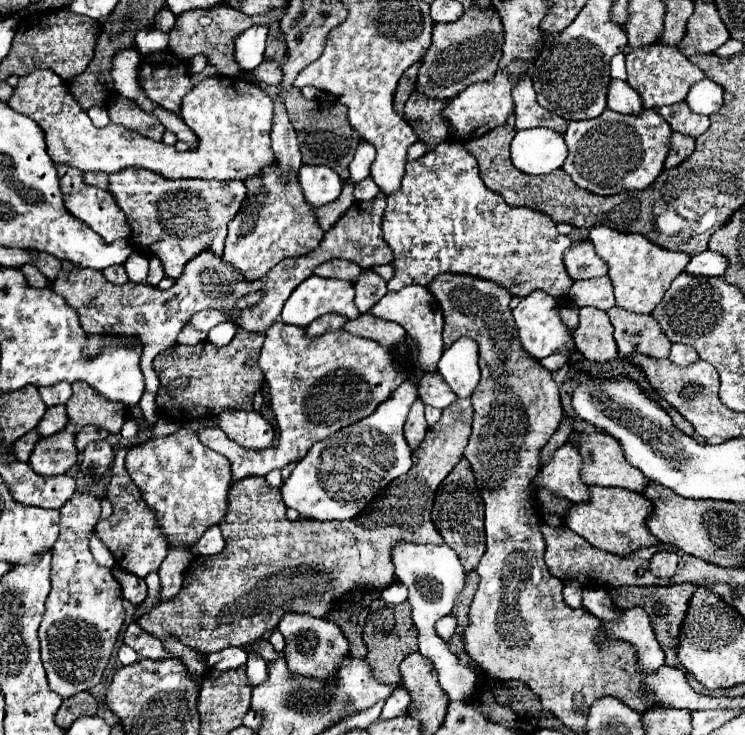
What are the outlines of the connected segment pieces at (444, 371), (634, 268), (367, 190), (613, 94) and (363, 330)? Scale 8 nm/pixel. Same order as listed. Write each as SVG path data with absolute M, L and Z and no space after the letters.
M460 338L444 350L438 372L458 398L470 398L480 381L478 345L470 338Z
M594 226L590 230L590 242L594 244L596 254L608 264L610 280L614 284L616 306L636 312L636 314L650 314L654 306L660 302L664 292L670 288L672 280L686 268L690 256L684 252L672 252L660 248L638 234L624 234L612 230L608 226Z
M370 176L354 186L354 198L356 200L374 200L378 196L378 192L380 192L380 188L376 186L376 182Z
M612 80L608 86L608 108L620 114L640 114L644 110L638 92L622 80Z
M362 314L356 320L348 320L342 326L346 332L354 334L354 336L364 336L364 338L372 338L374 342L386 346L386 348L394 348L400 346L406 338L406 330L390 320L382 320L376 318L372 314Z

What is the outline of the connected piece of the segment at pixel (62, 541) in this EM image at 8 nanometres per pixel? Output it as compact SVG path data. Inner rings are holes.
M74 492L72 500L60 508L60 536L52 548L52 592L38 636L48 686L62 698L92 690L100 682L126 620L120 584L110 568L94 562L88 546L92 524L98 518L100 498L90 492Z

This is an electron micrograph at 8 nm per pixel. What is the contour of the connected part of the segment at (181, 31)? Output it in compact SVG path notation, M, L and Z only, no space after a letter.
M228 4L216 6L212 10L190 10L176 18L176 26L170 32L170 50L182 60L190 60L196 54L204 54L212 66L218 68L222 76L238 76L240 68L234 68L234 36L244 32L254 24L272 24L278 22L284 12L268 12L264 16L246 16L238 10L232 10Z

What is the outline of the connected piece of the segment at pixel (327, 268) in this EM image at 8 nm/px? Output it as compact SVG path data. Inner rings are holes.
M332 260L330 264L320 264L318 268L314 268L316 276L338 278L338 280L348 280L348 282L356 282L360 272L362 272L360 266L356 266L354 262L348 262L348 260Z

